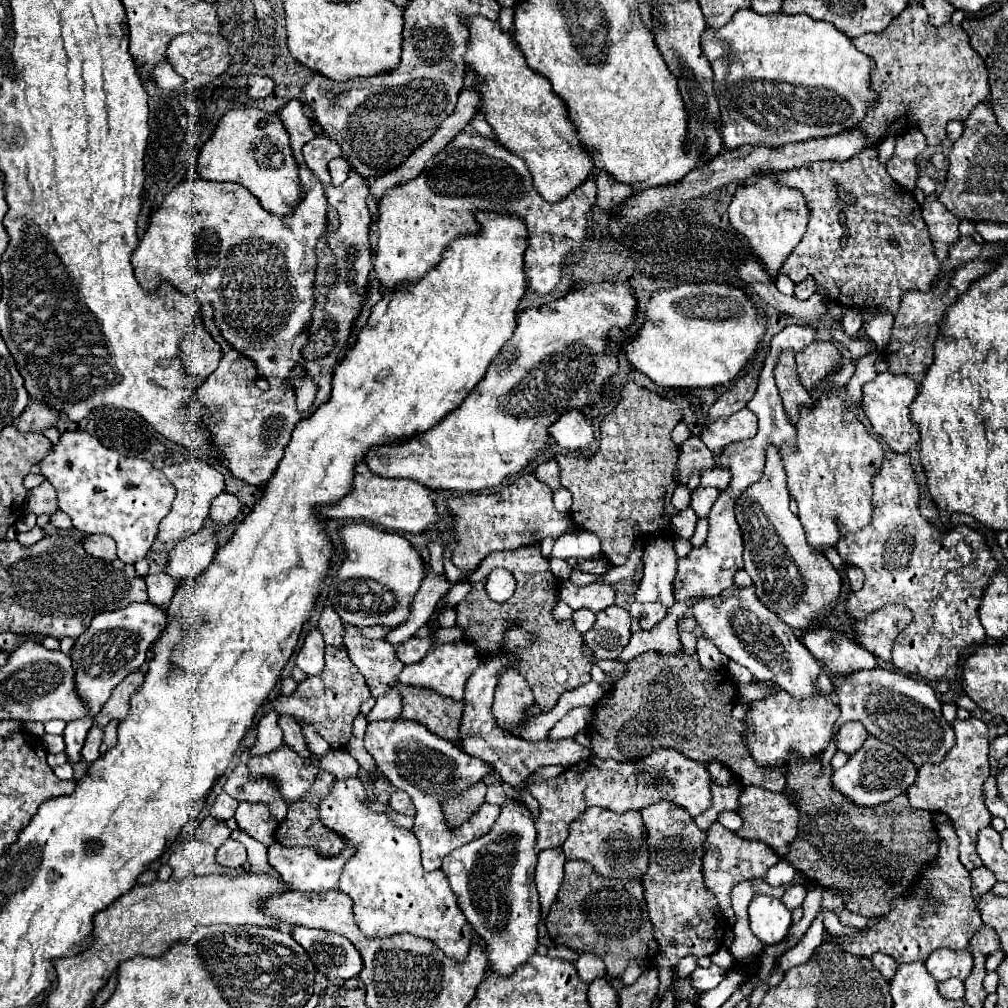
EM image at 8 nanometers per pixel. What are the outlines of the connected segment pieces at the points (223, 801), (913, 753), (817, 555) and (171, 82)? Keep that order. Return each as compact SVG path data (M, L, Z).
M221 793L221 795L217 795L213 807L209 809L209 815L215 817L215 819L227 821L227 819L233 817L233 811L237 809L237 805L239 805L237 799L233 799L233 797L227 795L227 793Z
M873 669L835 677L833 685L841 707L841 717L837 719L835 729L839 729L845 721L861 721L873 737L893 745L917 767L925 763L941 763L955 743L955 733L941 715L941 703L935 697L935 691L921 679Z
M765 447L763 477L737 499L737 523L745 543L745 571L753 579L757 597L765 607L775 611L793 629L807 629L811 619L825 607L837 607L841 577L827 557L805 541L799 517L789 509L787 475L779 447Z
M161 61L155 65L153 69L153 79L157 81L157 85L161 89L169 89L169 91L175 91L175 89L181 89L185 85L185 79L181 79L181 75L177 75L173 71L173 67L169 67L167 61Z

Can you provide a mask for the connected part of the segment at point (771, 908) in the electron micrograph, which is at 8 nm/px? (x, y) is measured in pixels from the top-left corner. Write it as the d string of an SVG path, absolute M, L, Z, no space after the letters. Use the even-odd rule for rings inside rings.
M755 895L747 907L749 927L763 945L779 943L791 925L791 911L771 895Z

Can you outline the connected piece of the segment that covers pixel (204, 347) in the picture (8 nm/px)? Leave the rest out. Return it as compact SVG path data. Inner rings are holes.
M197 311L197 327L195 331L181 343L183 361L189 367L189 373L201 375L203 379L209 377L219 361L221 361L221 347L213 341L213 337L205 331L201 323L201 311Z

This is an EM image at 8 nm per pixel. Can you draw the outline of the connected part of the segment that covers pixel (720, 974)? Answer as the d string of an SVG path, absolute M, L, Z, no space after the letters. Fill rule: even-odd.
M711 965L707 969L697 967L689 977L691 977L691 987L693 989L709 991L709 989L713 989L713 987L717 987L721 983L721 979L725 977L725 969L721 969L717 965Z

